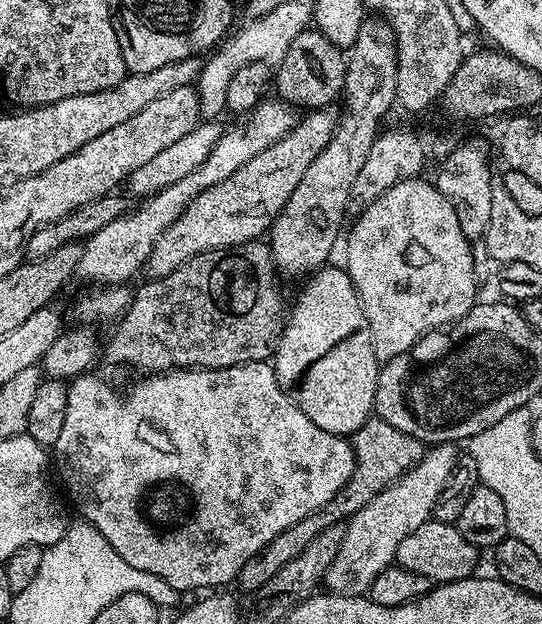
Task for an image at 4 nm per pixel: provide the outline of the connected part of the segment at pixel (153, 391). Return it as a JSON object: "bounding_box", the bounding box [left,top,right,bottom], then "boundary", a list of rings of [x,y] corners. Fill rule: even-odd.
{"bounding_box":[51,360,353,594],"boundary":[[[256,360],[250,364],[236,364],[230,368],[187,368],[172,372],[162,372],[160,374],[149,374],[141,378],[145,380],[139,381],[125,397],[121,397],[107,381],[100,380],[99,377],[91,375],[80,375],[69,384],[67,418],[63,422],[63,430],[59,433],[59,438],[55,438],[55,442],[51,445],[51,460],[55,465],[56,475],[57,472],[61,475],[61,480],[65,483],[65,488],[69,491],[69,496],[73,499],[73,504],[77,507],[78,514],[81,515],[78,517],[84,523],[95,526],[95,530],[99,530],[99,534],[103,534],[103,538],[107,538],[107,542],[111,542],[111,546],[115,546],[115,554],[119,554],[119,558],[123,558],[123,562],[135,566],[135,570],[147,570],[147,574],[155,574],[155,578],[163,578],[163,582],[167,582],[167,586],[171,586],[179,594],[193,592],[196,588],[205,588],[201,590],[217,590],[222,586],[232,585],[236,581],[238,574],[243,570],[243,566],[247,566],[247,562],[251,558],[255,558],[255,554],[259,554],[272,540],[279,538],[279,534],[283,534],[283,530],[287,530],[287,526],[295,526],[295,522],[299,522],[299,518],[307,518],[307,514],[315,514],[315,510],[327,506],[327,502],[331,502],[331,498],[335,498],[335,494],[339,494],[339,490],[343,490],[347,478],[351,478],[353,473],[352,443],[346,437],[327,434],[327,430],[319,430],[319,426],[315,426],[315,422],[311,422],[311,418],[307,418],[307,414],[303,414],[303,410],[299,410],[299,406],[295,406],[293,399],[281,389],[277,376],[273,372],[272,363],[264,360]]]}

